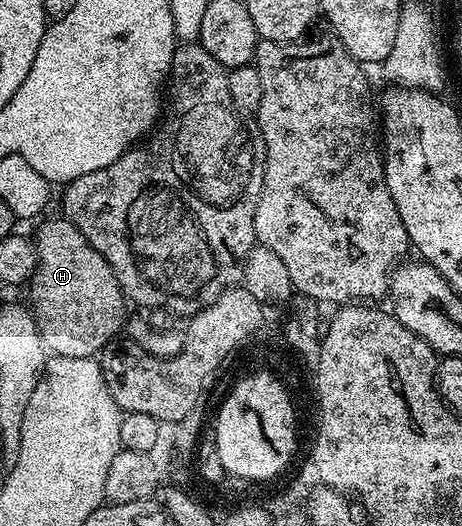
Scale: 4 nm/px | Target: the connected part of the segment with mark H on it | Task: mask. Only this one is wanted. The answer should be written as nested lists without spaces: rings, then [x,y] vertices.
[[[58,216],[52,222],[47,222],[33,235],[37,264],[35,273],[29,281],[31,302],[29,309],[34,315],[41,340],[46,349],[56,358],[95,358],[109,343],[120,337],[119,329],[123,326],[123,317],[127,310],[123,307],[125,295],[119,286],[117,276],[113,276],[113,268],[81,236],[81,232],[66,217]]]

